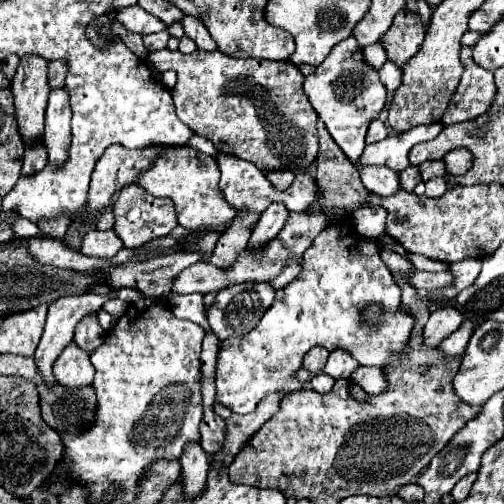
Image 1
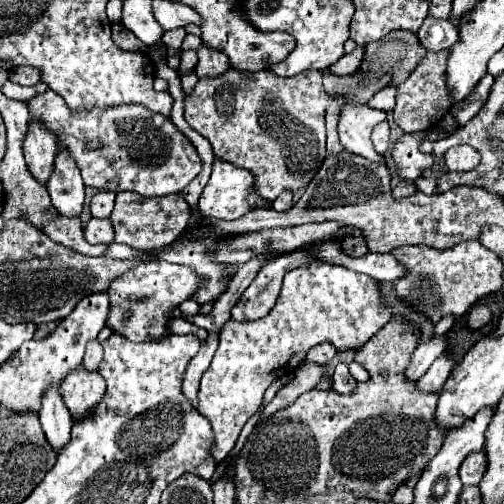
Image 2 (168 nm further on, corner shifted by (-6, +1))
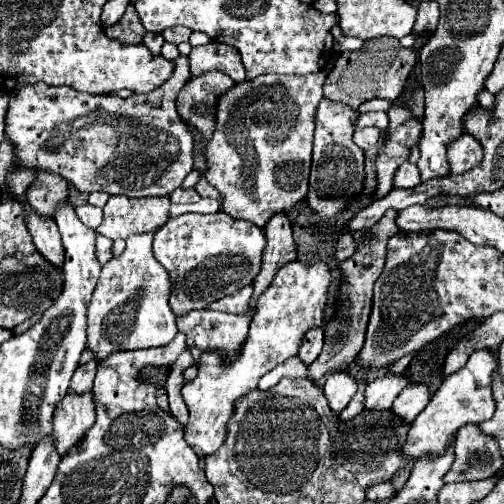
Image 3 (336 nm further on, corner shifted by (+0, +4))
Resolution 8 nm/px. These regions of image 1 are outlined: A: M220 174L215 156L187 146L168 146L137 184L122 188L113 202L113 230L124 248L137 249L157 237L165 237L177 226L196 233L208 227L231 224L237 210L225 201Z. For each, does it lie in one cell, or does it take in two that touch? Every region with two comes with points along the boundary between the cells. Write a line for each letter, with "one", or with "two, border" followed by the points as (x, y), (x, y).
A: two, border (137, 184), (154, 196), (168, 198), (172, 202), (179, 225)

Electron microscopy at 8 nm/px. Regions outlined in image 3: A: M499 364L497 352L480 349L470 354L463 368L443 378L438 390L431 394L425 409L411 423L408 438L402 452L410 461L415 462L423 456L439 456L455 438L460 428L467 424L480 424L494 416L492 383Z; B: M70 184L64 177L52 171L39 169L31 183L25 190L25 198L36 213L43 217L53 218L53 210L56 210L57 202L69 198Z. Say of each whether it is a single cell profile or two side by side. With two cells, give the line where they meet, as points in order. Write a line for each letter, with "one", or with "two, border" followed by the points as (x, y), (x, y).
A: one
B: one

